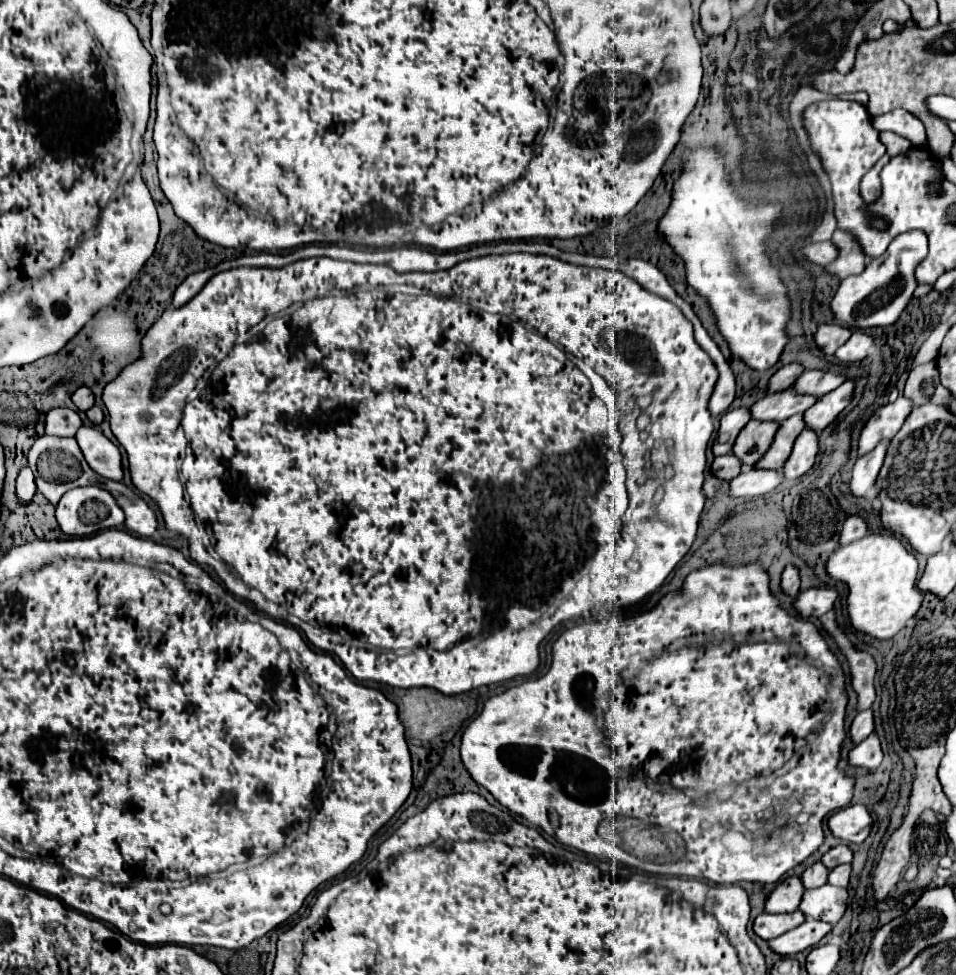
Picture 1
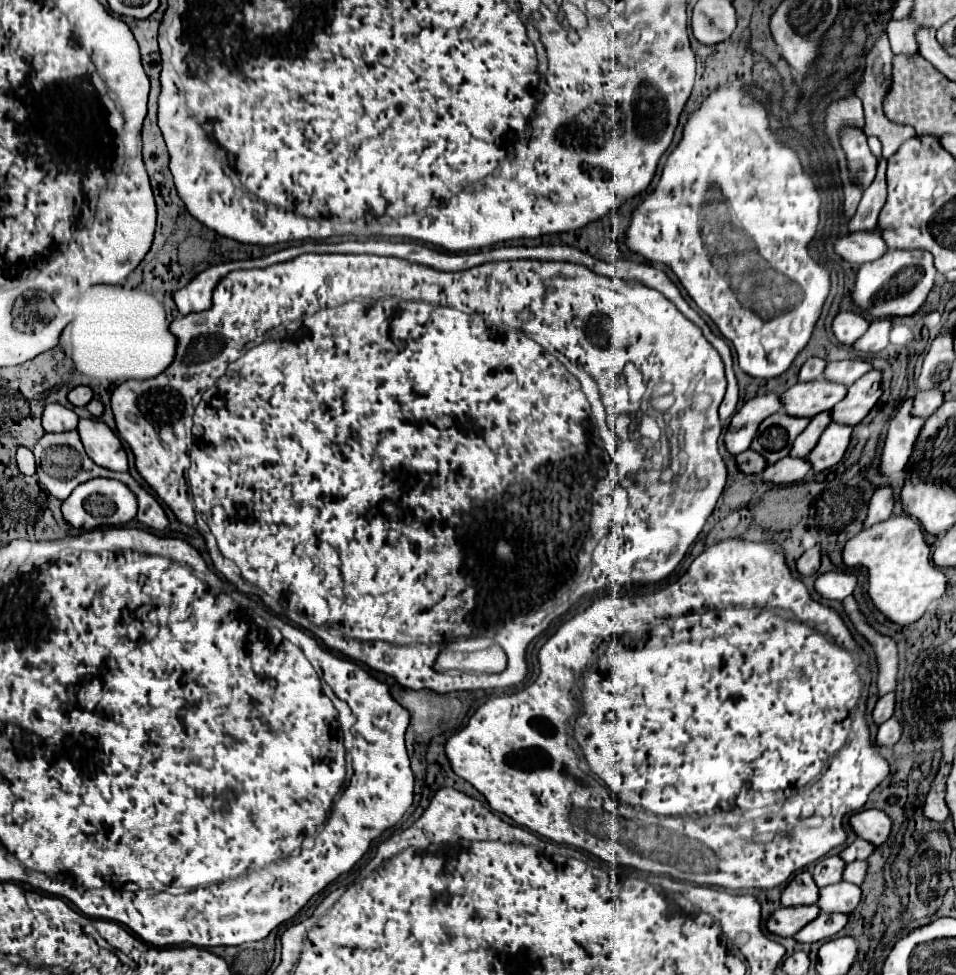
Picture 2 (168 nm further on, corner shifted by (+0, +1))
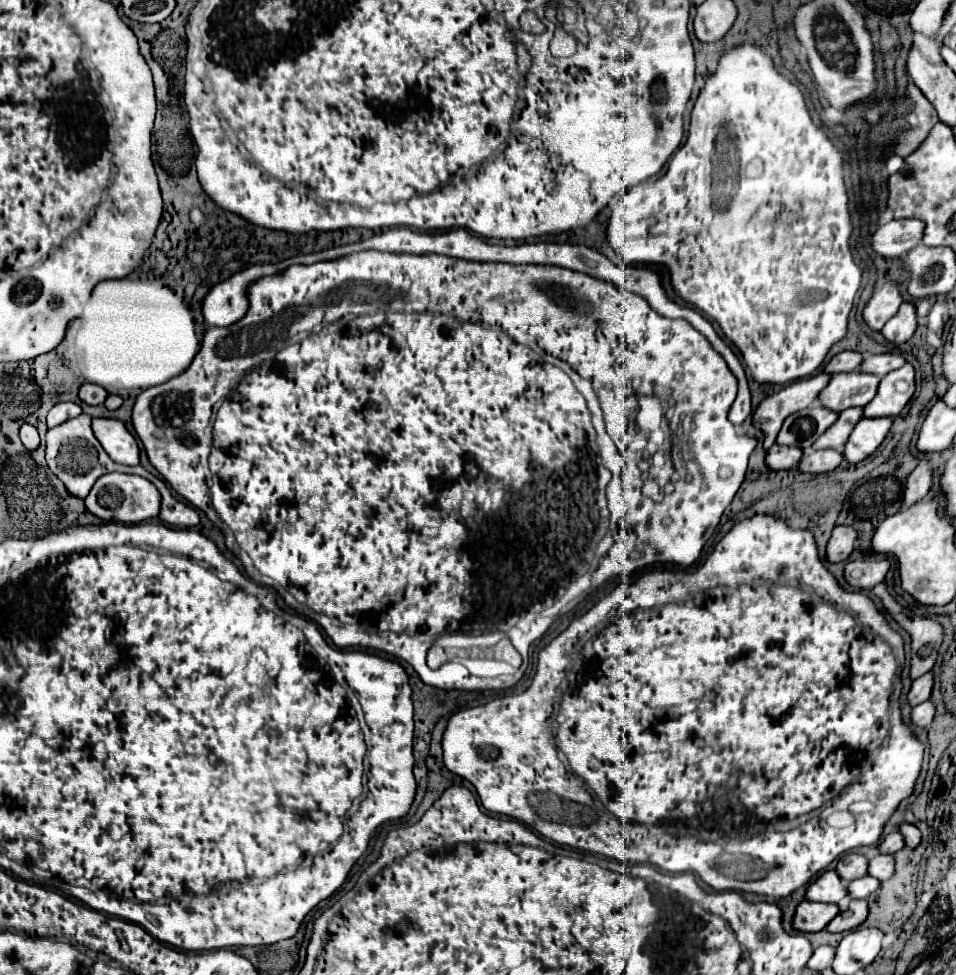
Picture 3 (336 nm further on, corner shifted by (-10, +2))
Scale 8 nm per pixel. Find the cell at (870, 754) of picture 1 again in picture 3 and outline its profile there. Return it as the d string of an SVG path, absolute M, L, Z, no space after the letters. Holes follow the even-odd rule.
M928 699L928 701L924 701L924 703L920 703L918 707L912 709L910 723L914 727L928 727L934 719L934 713L936 713L936 705L932 703L932 699Z

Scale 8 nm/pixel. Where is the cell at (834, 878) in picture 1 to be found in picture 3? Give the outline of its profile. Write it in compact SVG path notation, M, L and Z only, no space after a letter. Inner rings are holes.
M876 855L868 863L868 875L886 881L894 875L894 855Z

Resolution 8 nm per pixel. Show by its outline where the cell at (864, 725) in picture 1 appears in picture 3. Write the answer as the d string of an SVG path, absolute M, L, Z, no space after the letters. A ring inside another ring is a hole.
M926 673L922 677L918 677L914 683L912 683L912 689L908 693L908 703L914 707L922 701L926 701L932 693L932 687L934 687L934 675L932 673Z

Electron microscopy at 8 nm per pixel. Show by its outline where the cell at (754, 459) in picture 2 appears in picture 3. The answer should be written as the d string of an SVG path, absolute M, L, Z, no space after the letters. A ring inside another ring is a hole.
M772 445L768 455L766 455L766 463L770 469L778 471L778 469L792 469L800 463L804 451L796 449L796 447L782 447L782 445Z

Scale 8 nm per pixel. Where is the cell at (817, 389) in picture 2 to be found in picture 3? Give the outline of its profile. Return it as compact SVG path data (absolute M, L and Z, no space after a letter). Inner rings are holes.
M838 373L832 377L828 387L820 393L818 401L826 409L836 413L848 407L864 407L876 395L880 377L870 373Z

